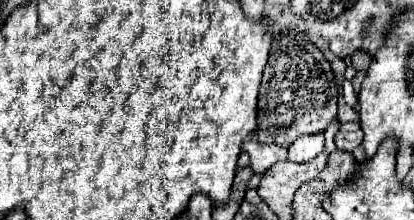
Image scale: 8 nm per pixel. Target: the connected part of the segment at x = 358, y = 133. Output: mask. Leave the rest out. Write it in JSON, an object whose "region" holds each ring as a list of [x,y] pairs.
{"region":[[[346,122],[340,126],[340,130],[336,132],[336,148],[344,150],[344,152],[352,152],[354,148],[358,148],[362,144],[362,128],[356,122]]]}

